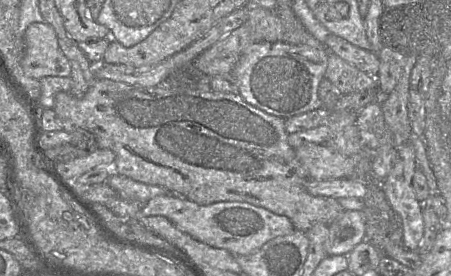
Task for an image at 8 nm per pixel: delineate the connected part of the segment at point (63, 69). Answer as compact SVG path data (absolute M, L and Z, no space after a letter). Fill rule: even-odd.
M46 22L32 23L24 33L24 73L34 79L69 77L71 65L59 47L55 30Z

